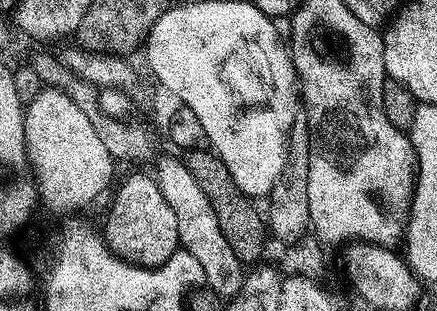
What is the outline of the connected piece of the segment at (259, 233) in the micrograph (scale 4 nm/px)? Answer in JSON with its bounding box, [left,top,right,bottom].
[186,150,270,264]

